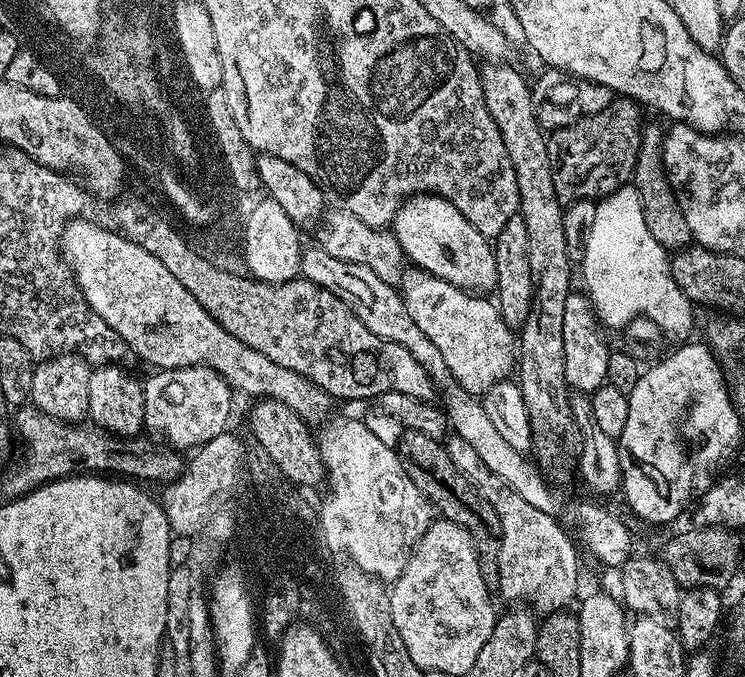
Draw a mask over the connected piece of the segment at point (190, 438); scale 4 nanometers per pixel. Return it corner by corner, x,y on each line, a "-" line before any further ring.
207,364
166,368
151,373
144,385
144,428
169,440
173,449
196,450
223,432
229,431
234,389

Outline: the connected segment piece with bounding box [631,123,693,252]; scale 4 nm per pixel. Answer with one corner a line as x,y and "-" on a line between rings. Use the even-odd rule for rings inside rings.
645,123
640,134
640,149
636,165
632,171
631,183
636,185
642,198
642,218
646,218
646,230
650,230
654,242
663,245
665,251
677,252
693,243
692,231
686,223
686,216
681,210
676,192
668,182
664,169
664,134
665,129
656,124

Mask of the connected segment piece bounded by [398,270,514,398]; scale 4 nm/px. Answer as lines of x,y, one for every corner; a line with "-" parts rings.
410,270
398,284
406,310
422,334
434,343
457,383
475,397
483,397
514,368
514,332
500,317
491,299
464,292
428,272

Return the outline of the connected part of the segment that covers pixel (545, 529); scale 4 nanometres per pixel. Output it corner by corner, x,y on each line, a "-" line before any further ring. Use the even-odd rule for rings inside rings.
449,435
446,451
450,462
473,484
479,488
482,495
487,498
500,519
500,553
498,554
498,596
509,600
512,606
527,606
533,613
547,614
549,612
563,612
569,607
572,599
577,599
576,591
580,588
580,564
576,561
576,548
573,537
567,536
559,523
561,521
555,516
544,514
529,502
520,498
512,488
508,487
500,477
483,465
482,459
474,452
470,443
464,442
458,435

